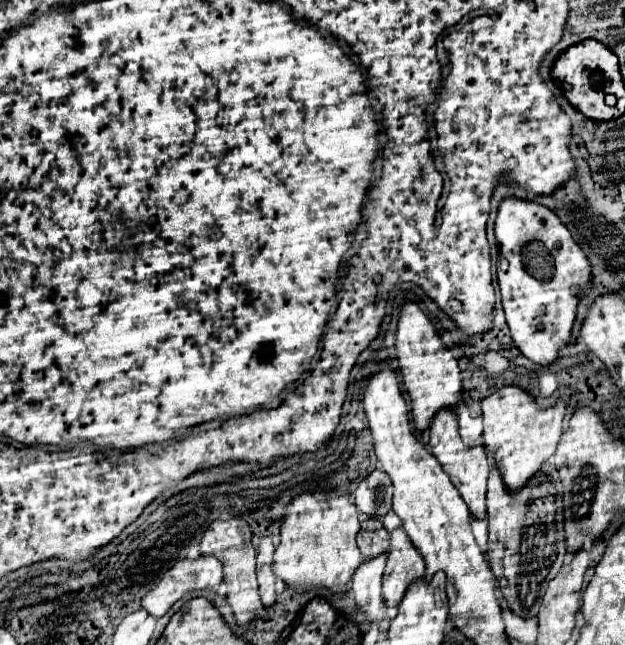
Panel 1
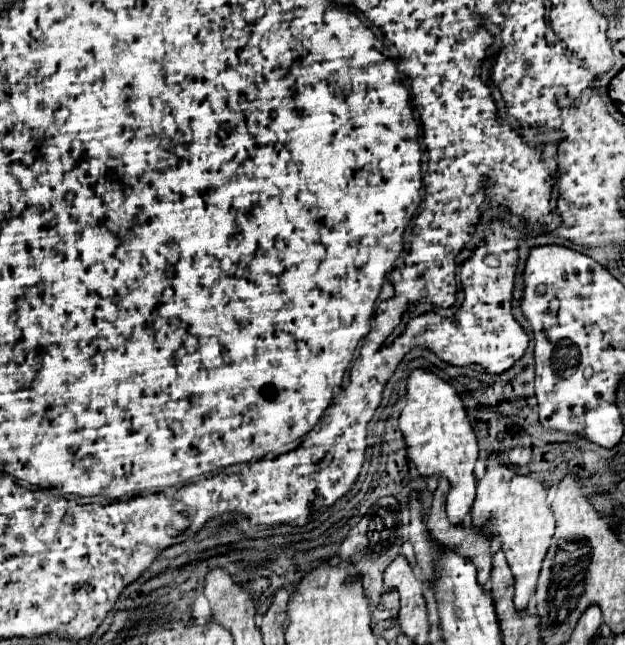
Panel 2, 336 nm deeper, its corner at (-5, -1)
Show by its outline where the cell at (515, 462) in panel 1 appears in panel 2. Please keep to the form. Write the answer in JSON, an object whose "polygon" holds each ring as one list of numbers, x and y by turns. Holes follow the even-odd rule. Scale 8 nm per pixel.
{"polygon":[[491,455,487,461,487,473,477,483,477,499,471,509,471,525,479,531,489,531,499,537,501,549,515,577,515,609,525,611,535,593,541,563,551,545,555,533,555,519,547,503,547,489,533,477,515,475,509,467,499,463,499,455]]}

